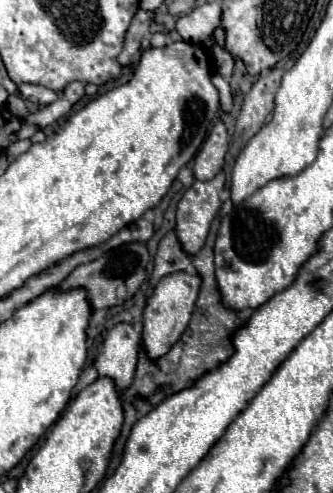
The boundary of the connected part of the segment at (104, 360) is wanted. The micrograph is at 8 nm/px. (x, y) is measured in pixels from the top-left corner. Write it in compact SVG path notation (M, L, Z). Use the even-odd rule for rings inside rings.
M130 323L114 325L94 361L100 377L112 377L118 389L126 389L136 373L140 333Z

